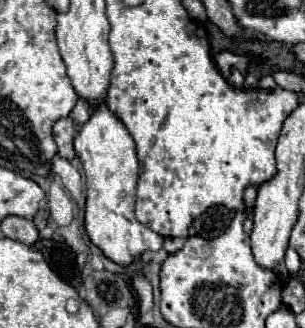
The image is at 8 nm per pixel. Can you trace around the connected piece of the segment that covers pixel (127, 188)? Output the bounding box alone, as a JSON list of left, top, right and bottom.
[75,104,163,266]

